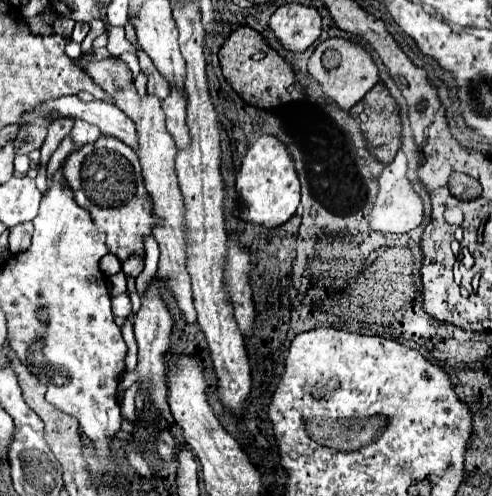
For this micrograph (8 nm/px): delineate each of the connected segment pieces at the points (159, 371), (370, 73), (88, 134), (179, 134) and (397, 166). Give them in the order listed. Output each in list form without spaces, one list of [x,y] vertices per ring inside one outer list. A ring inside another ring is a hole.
[[[149,286],[145,296],[141,298],[143,304],[141,304],[141,310],[137,312],[135,316],[135,340],[139,344],[139,364],[135,368],[135,372],[129,372],[127,376],[123,376],[121,380],[121,386],[123,388],[129,388],[133,382],[141,380],[141,388],[147,392],[147,396],[153,400],[155,408],[161,410],[163,418],[173,424],[173,416],[169,412],[169,404],[167,404],[167,386],[165,386],[165,364],[163,364],[163,356],[169,348],[169,334],[171,334],[171,328],[173,328],[173,320],[169,316],[169,310],[165,306],[165,302],[159,298],[159,290],[155,286]]]
[[[327,38],[323,42],[317,44],[313,56],[309,58],[309,72],[313,74],[313,78],[323,86],[323,92],[329,100],[333,100],[335,104],[339,104],[343,110],[351,110],[351,106],[355,106],[377,82],[379,82],[379,68],[373,62],[371,54],[357,42],[347,40],[347,38]],[[325,48],[335,48],[341,52],[341,64],[333,70],[325,70],[321,64],[321,54],[325,52]]]
[[[75,120],[75,126],[71,130],[71,138],[75,142],[75,148],[87,144],[87,142],[95,142],[99,136],[99,128],[93,124],[85,124],[85,120]]]
[[[173,90],[167,100],[163,100],[163,112],[167,114],[167,132],[173,136],[177,148],[189,148],[189,126],[185,126],[185,100],[177,90]]]
[[[399,150],[395,160],[387,164],[379,176],[379,194],[371,214],[371,228],[379,232],[409,232],[413,228],[419,228],[423,220],[425,220],[423,200],[407,178],[407,158],[405,158],[405,152]]]

